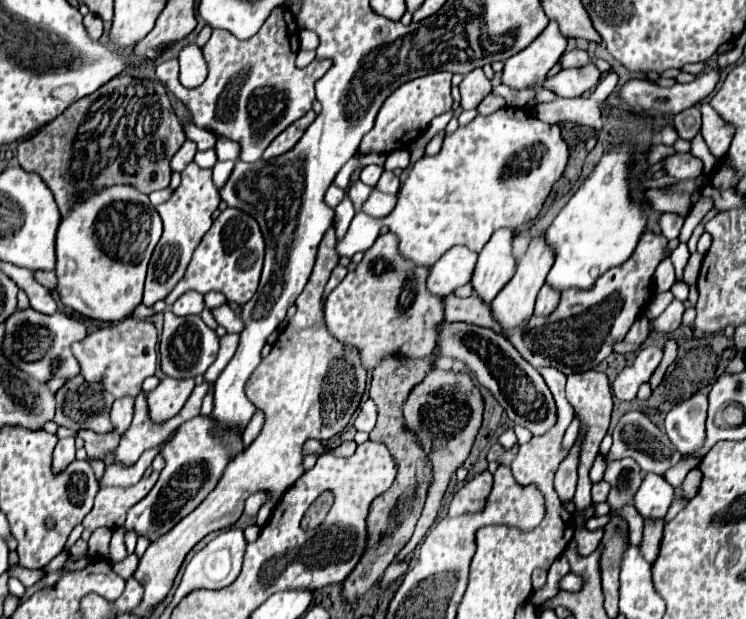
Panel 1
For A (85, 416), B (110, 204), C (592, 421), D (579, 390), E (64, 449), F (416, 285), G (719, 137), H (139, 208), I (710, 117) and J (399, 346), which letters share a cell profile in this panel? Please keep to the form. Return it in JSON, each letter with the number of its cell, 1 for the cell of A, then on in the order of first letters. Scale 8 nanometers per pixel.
{"A":1,"B":2,"C":3,"D":3,"E":4,"F":5,"G":6,"H":2,"I":6,"J":5}

